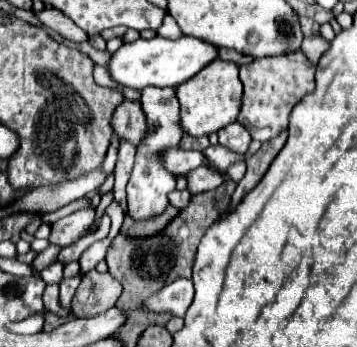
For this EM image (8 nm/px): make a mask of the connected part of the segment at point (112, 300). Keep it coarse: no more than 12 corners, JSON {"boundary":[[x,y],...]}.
{"boundary":[[96,269],[82,277],[74,317],[96,317],[116,305],[122,287]]}

